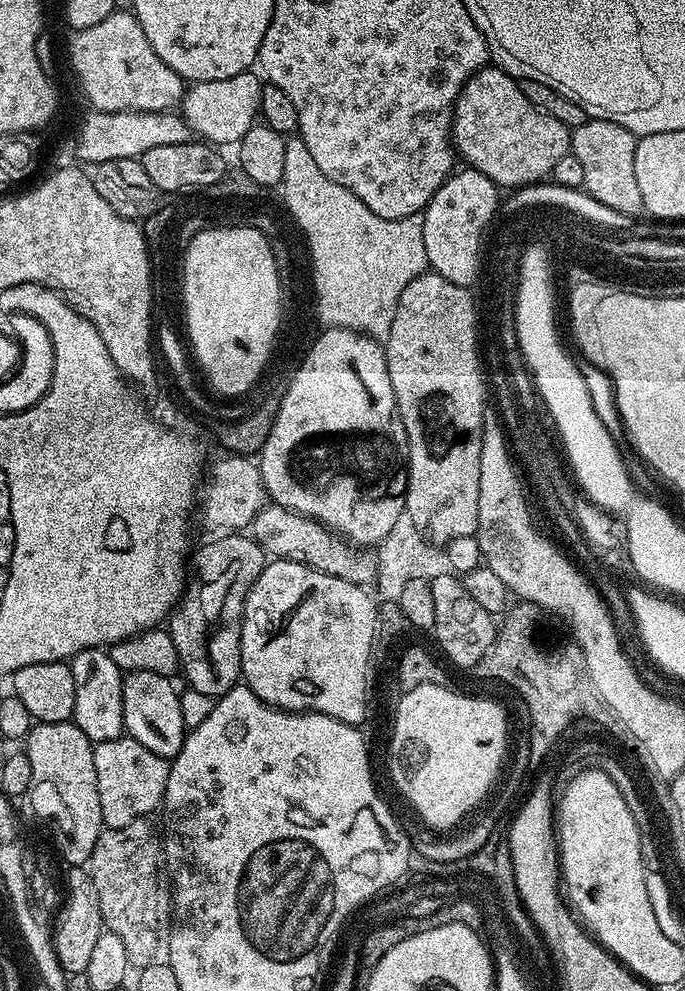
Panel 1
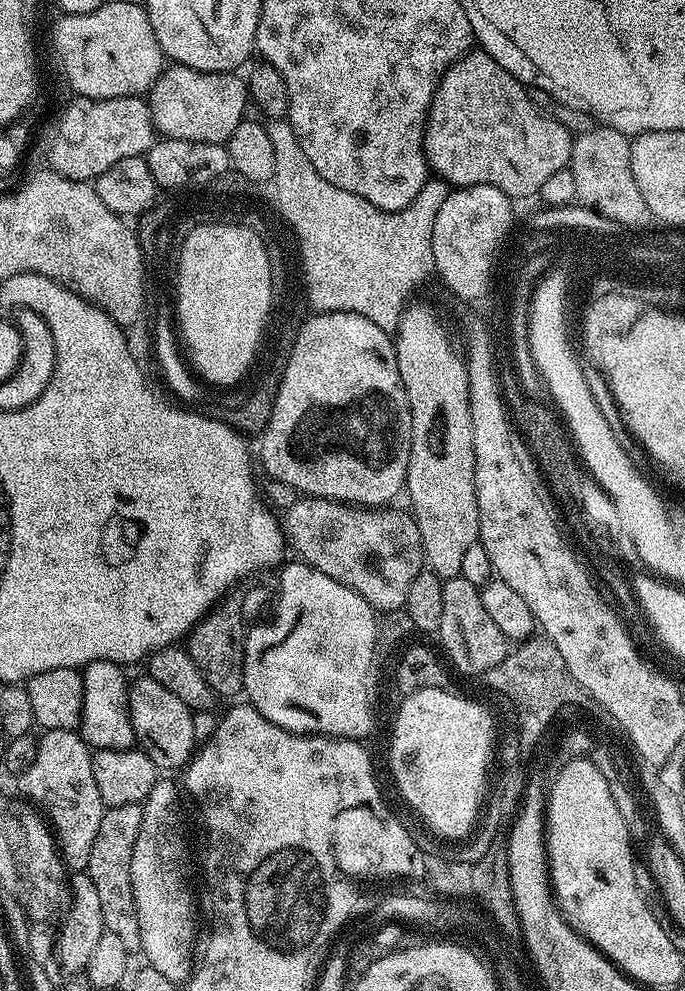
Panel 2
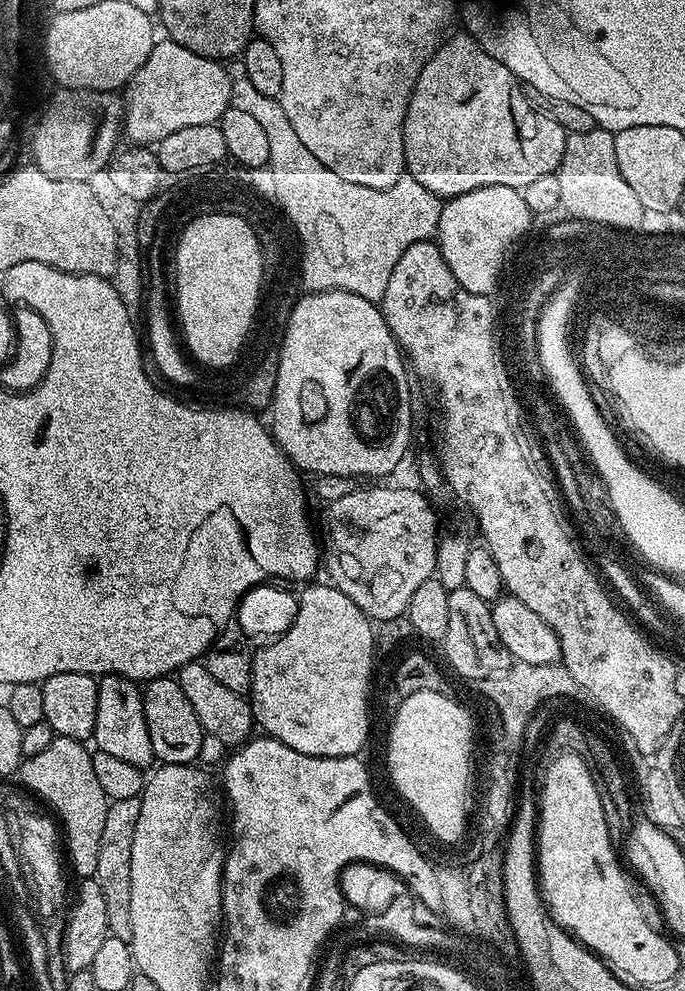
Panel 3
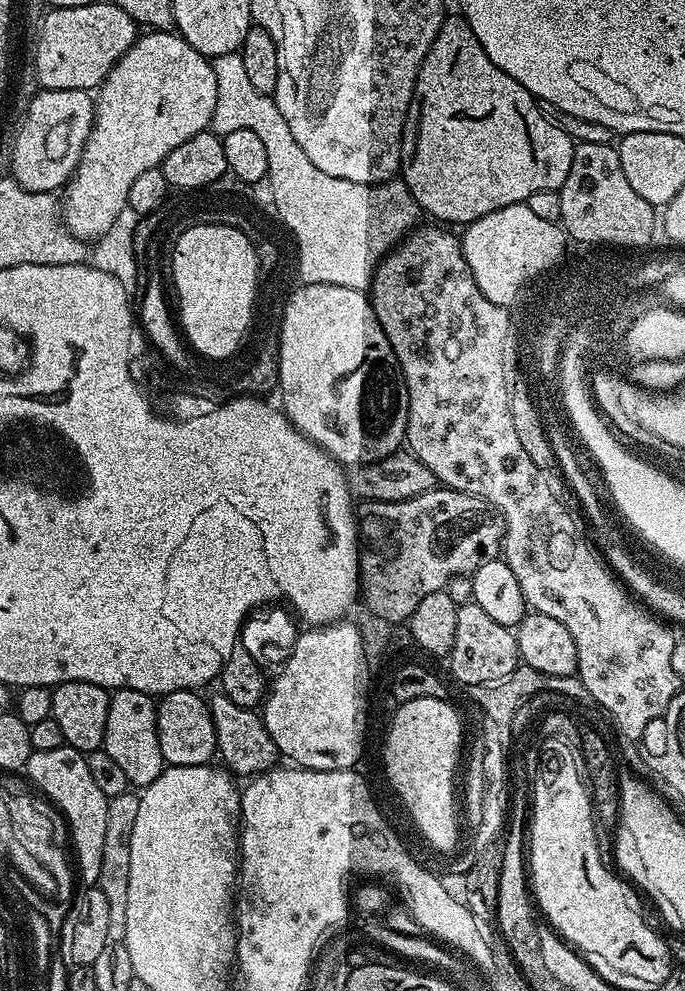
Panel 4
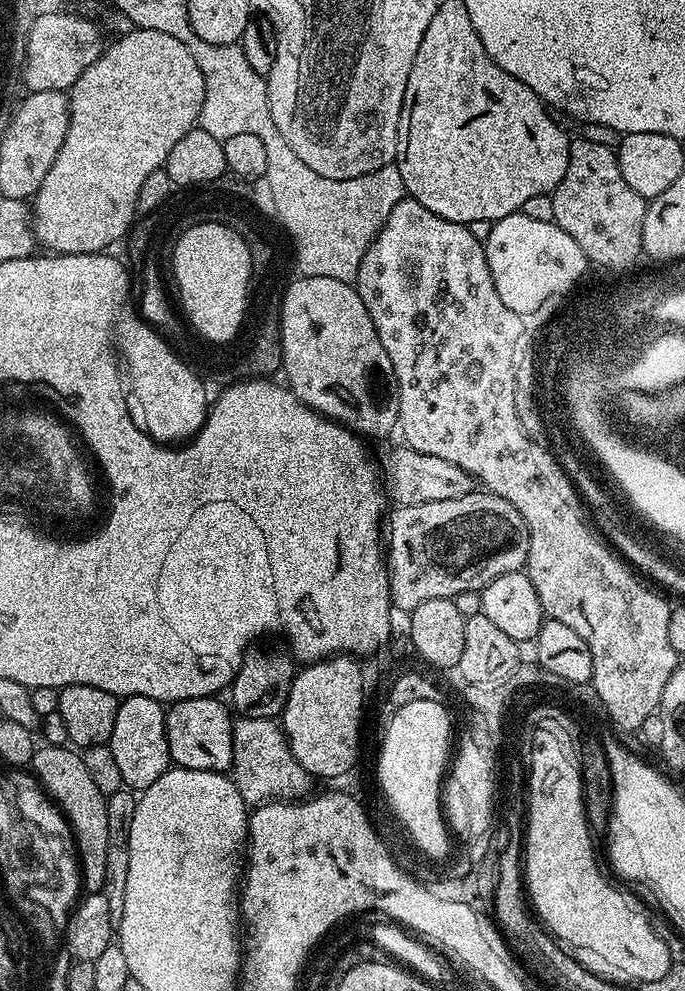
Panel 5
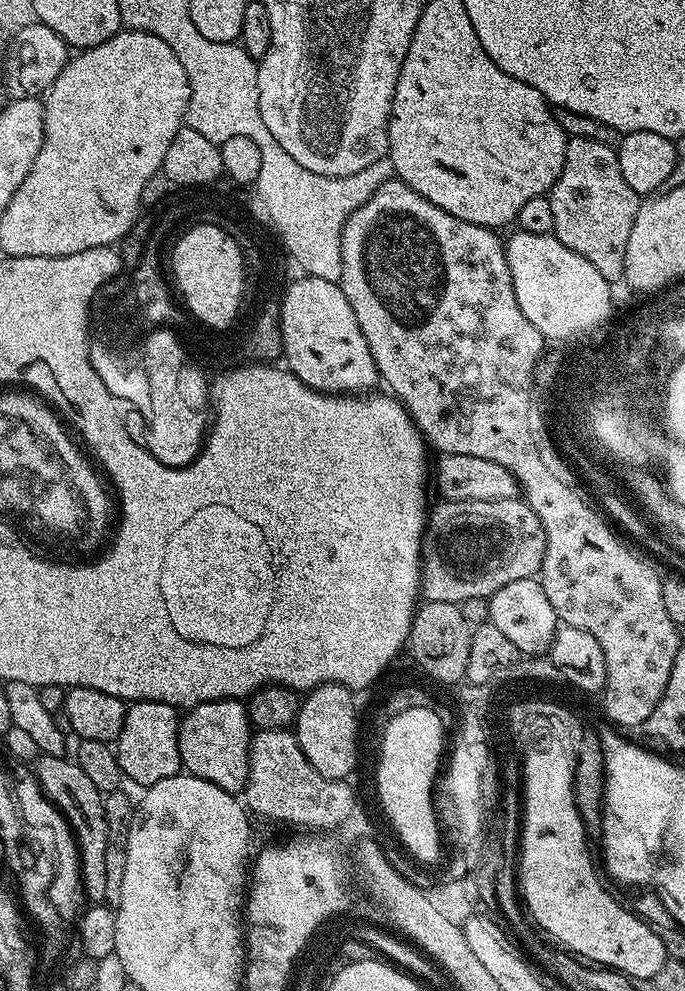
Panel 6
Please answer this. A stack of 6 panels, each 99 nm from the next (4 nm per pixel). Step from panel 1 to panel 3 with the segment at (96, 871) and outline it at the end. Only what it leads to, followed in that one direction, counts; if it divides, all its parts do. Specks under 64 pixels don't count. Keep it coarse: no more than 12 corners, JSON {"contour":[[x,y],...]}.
{"contour":[[140,796],[106,810],[94,879],[108,935],[132,939],[130,850]]}

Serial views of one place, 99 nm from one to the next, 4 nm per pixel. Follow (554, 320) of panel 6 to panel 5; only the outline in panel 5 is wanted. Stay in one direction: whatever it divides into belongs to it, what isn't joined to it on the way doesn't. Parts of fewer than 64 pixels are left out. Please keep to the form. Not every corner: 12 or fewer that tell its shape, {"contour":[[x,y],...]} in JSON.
{"contour":[[521,210],[482,243],[494,290],[531,312],[585,279],[582,246]]}

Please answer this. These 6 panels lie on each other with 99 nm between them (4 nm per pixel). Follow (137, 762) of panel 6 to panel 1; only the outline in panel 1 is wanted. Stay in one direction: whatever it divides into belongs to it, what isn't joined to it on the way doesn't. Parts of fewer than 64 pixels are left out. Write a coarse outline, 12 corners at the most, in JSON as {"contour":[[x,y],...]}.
{"contour":[[107,647],[84,648],[71,723],[93,745],[125,735],[126,676]]}

